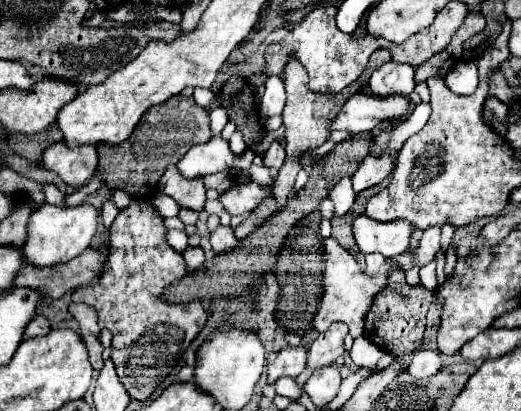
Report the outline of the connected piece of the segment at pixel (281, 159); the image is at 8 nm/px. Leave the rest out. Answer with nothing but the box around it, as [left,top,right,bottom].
[262,141,285,169]

